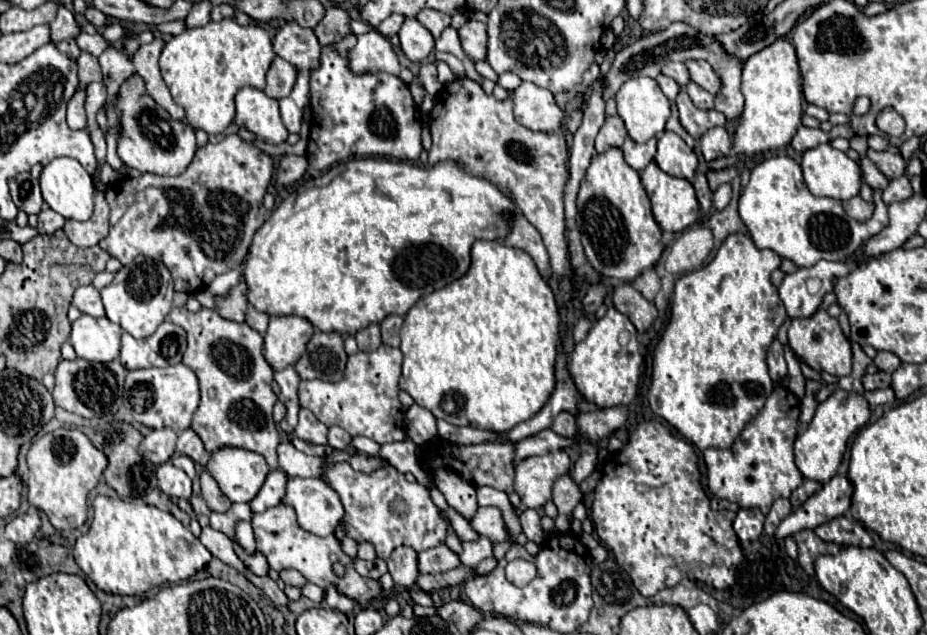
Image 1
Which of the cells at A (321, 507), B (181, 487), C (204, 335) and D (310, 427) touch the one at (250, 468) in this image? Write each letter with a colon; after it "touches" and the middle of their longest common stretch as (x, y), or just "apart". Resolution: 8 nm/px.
A: apart
B: apart
C: touches (245, 448)
D: apart

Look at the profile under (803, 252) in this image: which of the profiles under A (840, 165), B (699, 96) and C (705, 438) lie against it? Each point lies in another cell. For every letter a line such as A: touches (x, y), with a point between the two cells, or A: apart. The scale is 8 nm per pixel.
A: touches (809, 189)
B: apart
C: touches (763, 250)

